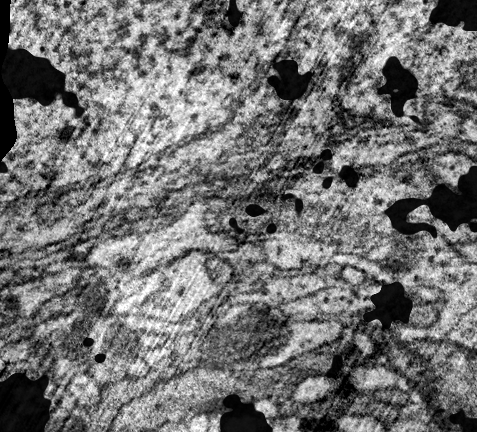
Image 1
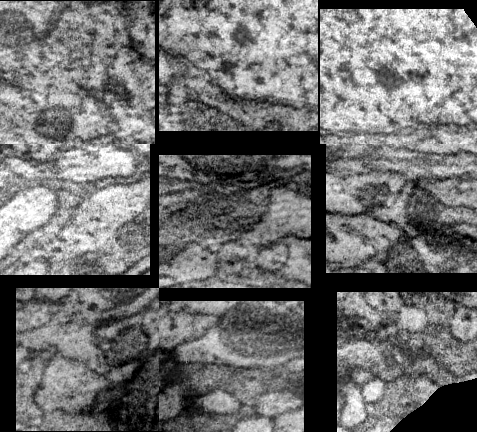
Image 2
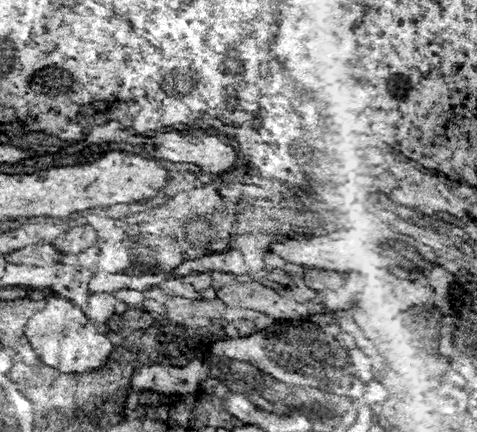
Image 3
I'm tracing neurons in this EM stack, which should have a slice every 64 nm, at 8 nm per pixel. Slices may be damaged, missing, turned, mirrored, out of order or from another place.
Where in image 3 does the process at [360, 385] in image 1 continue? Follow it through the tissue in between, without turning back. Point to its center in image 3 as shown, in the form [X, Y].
[173, 381]

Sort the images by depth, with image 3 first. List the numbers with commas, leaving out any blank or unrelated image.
3, 2, 1

